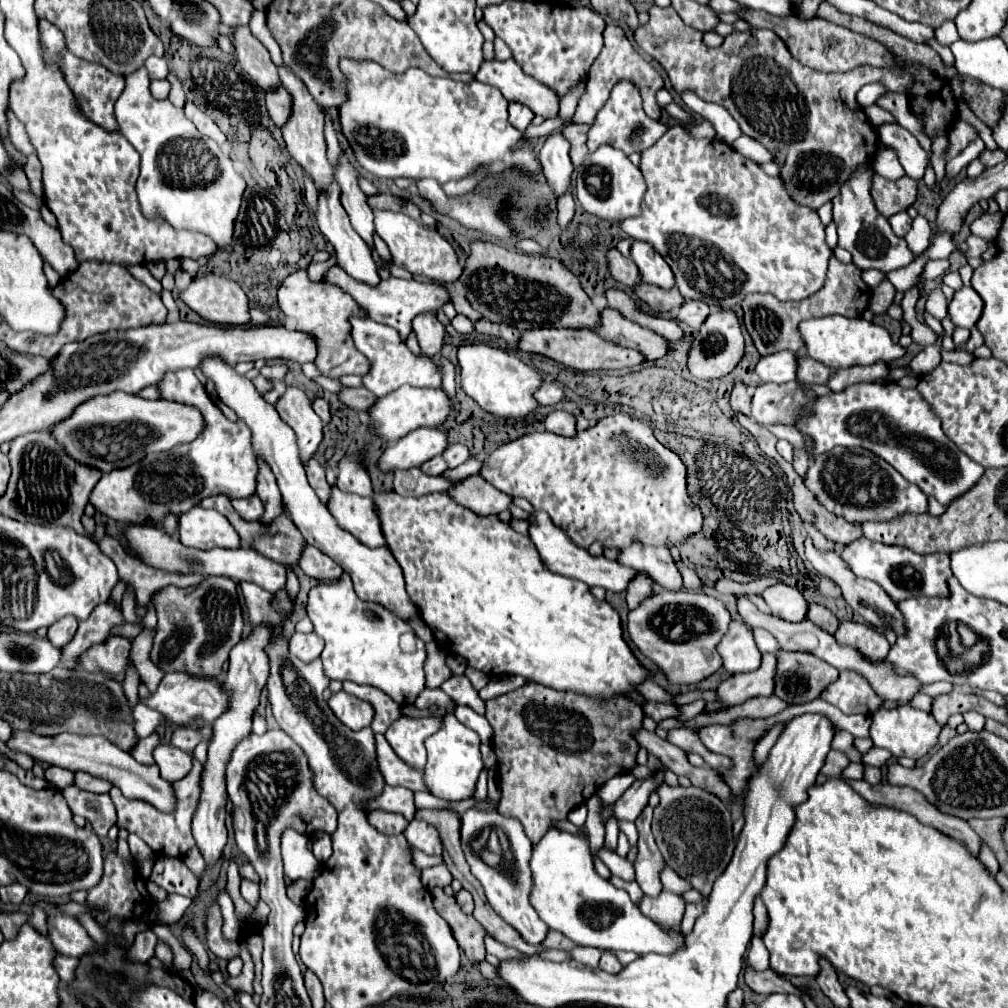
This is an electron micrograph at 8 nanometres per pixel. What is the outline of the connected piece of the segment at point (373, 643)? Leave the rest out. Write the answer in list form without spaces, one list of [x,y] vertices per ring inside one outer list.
[[[344,572],[338,580],[328,584],[318,584],[308,594],[308,606],[306,606],[308,618],[314,624],[314,632],[326,642],[324,652],[320,660],[324,658],[324,674],[330,680],[350,680],[356,684],[368,684],[374,688],[384,690],[396,704],[414,704],[420,692],[426,688],[426,674],[424,674],[424,662],[426,662],[426,646],[424,642],[408,630],[408,624],[400,620],[394,612],[388,612],[382,604],[360,600],[352,588],[352,578]]]

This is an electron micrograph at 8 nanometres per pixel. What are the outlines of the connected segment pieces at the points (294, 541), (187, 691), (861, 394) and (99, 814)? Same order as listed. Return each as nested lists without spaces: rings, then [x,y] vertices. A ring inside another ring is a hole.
[[[210,496],[208,500],[202,500],[200,502],[202,508],[214,508],[218,512],[222,512],[230,524],[236,528],[236,532],[240,534],[242,542],[246,544],[252,544],[254,550],[258,550],[260,554],[268,556],[270,560],[276,560],[280,564],[298,564],[298,558],[300,558],[300,552],[302,552],[302,546],[304,546],[304,538],[300,534],[300,530],[292,524],[292,520],[284,514],[284,516],[278,516],[272,524],[268,524],[268,528],[264,528],[264,524],[260,524],[260,520],[254,520],[254,522],[248,522],[248,520],[240,520],[240,516],[236,516],[236,510],[232,508],[228,496]]]
[[[168,672],[158,690],[144,700],[146,706],[158,710],[164,714],[164,718],[174,726],[188,726],[196,720],[202,720],[206,726],[212,726],[212,722],[222,716],[230,706],[230,696],[224,692],[224,686],[220,680],[200,680],[200,676],[184,676],[184,672]]]
[[[854,384],[848,386],[844,392],[834,392],[830,396],[820,396],[812,404],[812,416],[800,416],[798,428],[804,434],[810,434],[816,442],[814,456],[832,450],[834,446],[862,446],[872,450],[876,456],[884,458],[892,468],[896,468],[904,478],[908,478],[912,484],[916,484],[924,494],[934,496],[940,504],[952,502],[956,496],[964,494],[968,488],[972,488],[980,476],[984,474],[984,468],[976,462],[972,462],[966,454],[962,454],[954,442],[950,442],[940,426],[938,416],[928,408],[928,404],[922,400],[922,396],[916,390],[900,388],[898,384]],[[924,444],[924,452],[918,452],[916,446]]]
[[[68,786],[62,790],[62,795],[73,815],[83,816],[100,838],[107,837],[108,831],[117,822],[116,809],[108,794],[92,794],[76,786]]]

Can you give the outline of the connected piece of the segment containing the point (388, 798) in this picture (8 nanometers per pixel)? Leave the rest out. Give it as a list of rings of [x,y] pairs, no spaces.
[[[386,786],[384,794],[372,802],[368,802],[368,808],[376,810],[388,810],[388,812],[400,812],[408,818],[414,816],[414,792],[410,792],[408,788],[402,786]]]

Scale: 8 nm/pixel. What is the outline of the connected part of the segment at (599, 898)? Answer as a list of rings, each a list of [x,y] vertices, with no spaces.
[[[552,828],[534,846],[530,868],[534,876],[532,906],[540,918],[566,938],[580,946],[596,946],[602,950],[632,950],[638,954],[668,954],[684,944],[680,932],[668,932],[640,912],[624,890],[614,888],[600,878],[592,866],[588,842],[564,830]]]

